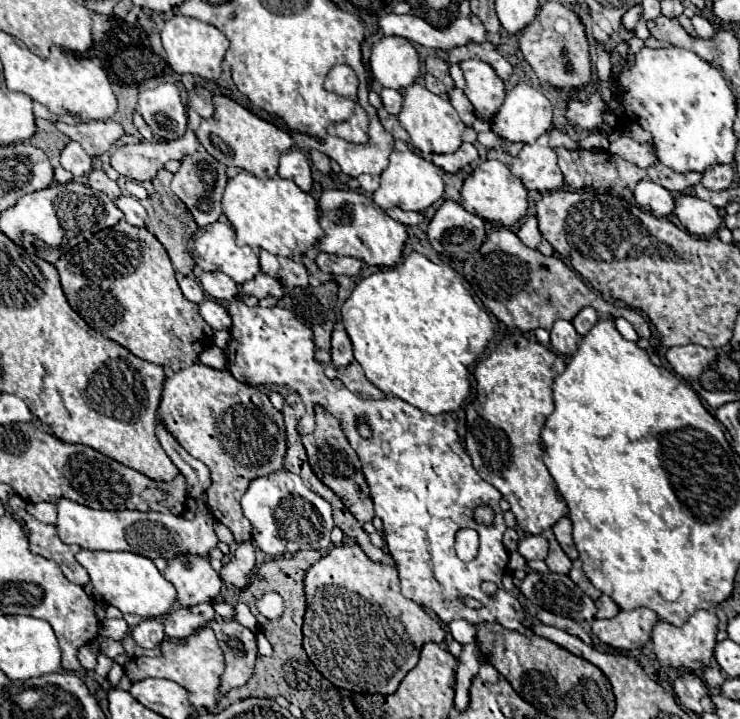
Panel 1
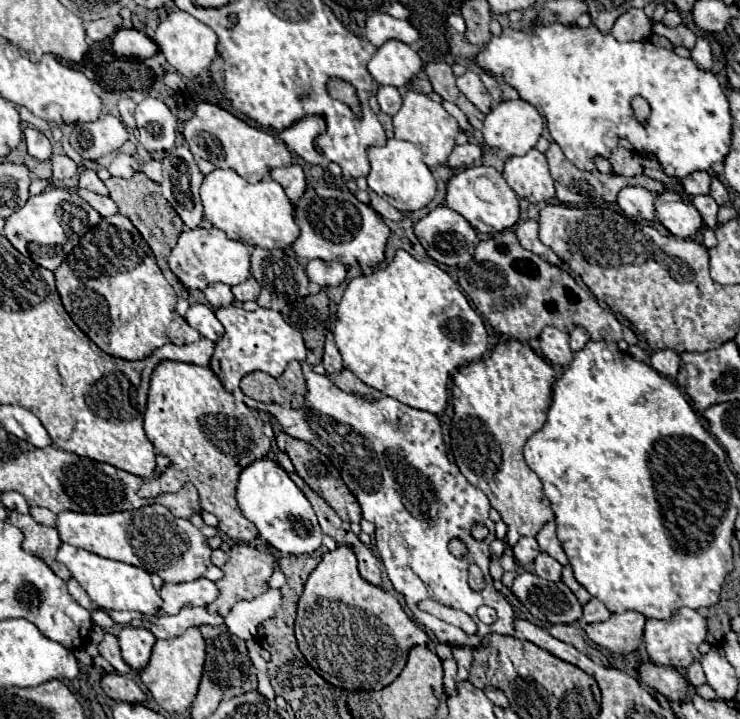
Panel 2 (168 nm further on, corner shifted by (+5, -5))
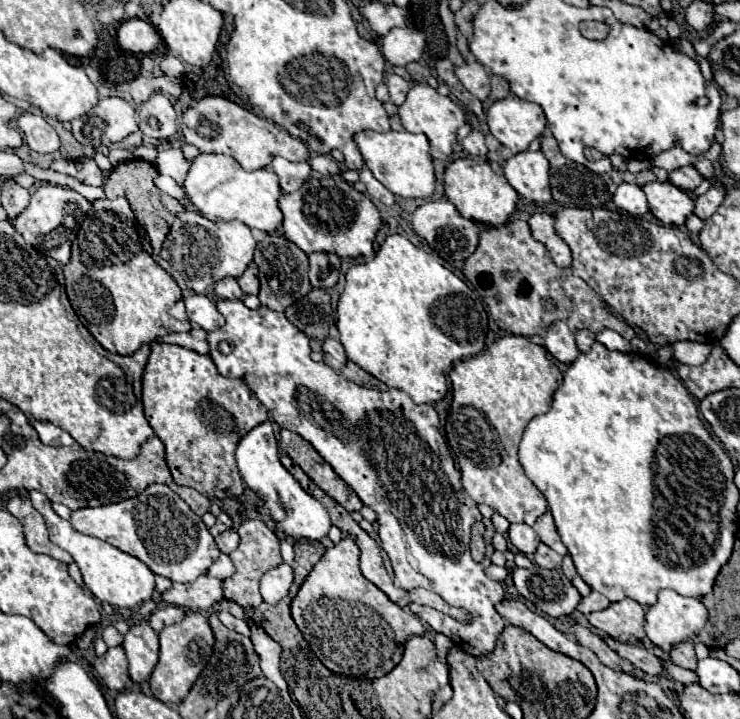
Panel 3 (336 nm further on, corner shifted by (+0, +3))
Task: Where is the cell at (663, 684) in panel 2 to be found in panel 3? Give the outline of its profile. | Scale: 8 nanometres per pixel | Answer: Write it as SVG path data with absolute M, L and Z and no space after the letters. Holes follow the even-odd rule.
M605 636L603 640L609 644L609 648L613 648L619 656L623 656L625 660L629 660L635 668L643 670L645 674L659 676L663 672L663 662L655 654L647 652L645 648L633 646L633 644L621 644L621 642L617 642L617 640L609 638L609 636Z

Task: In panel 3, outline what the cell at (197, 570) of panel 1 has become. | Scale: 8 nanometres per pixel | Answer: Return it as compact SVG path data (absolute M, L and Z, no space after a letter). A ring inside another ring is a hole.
M201 574L195 582L189 584L175 582L167 592L161 594L161 600L165 604L173 604L187 610L209 610L221 598L223 598L221 580L209 574Z

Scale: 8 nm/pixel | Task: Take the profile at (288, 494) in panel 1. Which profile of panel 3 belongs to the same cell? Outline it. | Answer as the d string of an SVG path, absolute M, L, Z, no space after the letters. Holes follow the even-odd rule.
M263 422L257 428L253 428L237 446L237 466L241 472L241 478L245 480L247 488L251 488L261 500L263 506L269 510L271 520L275 522L275 528L289 536L289 538L307 538L307 540L321 540L327 536L331 528L329 514L325 506L315 500L309 492L301 488L301 484L287 472L287 468L279 460L277 440L273 436L271 422Z

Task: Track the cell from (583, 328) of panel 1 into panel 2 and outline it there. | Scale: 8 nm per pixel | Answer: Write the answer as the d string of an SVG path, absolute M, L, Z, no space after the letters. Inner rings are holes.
M574 328L574 330L570 332L570 348L572 348L574 352L582 350L588 340L590 340L590 336L588 336L588 332L586 332L584 328Z

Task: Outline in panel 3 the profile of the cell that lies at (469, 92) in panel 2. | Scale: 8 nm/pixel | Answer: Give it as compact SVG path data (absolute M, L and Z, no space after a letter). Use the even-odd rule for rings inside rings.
M479 62L463 64L463 66L455 68L455 76L457 76L459 82L461 82L473 96L477 96L481 102L485 102L485 100L489 98L489 92L491 92L489 74L483 70L483 66L481 66Z

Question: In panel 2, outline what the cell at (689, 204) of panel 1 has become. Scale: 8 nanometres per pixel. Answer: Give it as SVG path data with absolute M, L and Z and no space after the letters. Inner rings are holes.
M664 190L654 198L656 208L656 220L670 230L672 236L678 238L690 238L702 228L702 218L694 204L686 198L680 198L680 194Z

